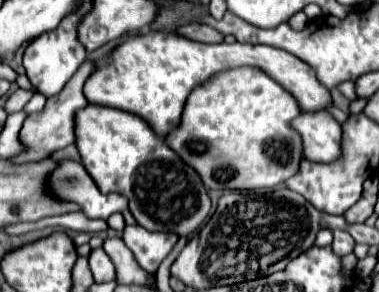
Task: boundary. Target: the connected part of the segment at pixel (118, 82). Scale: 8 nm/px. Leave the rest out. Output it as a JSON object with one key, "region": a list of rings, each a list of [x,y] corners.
{"region":[[[150,31],[146,35],[126,39],[110,55],[112,63],[108,63],[108,67],[100,67],[100,71],[96,71],[96,75],[92,75],[92,79],[88,79],[88,83],[84,85],[84,95],[88,103],[134,113],[148,121],[158,137],[166,137],[180,125],[182,111],[192,89],[210,81],[220,71],[242,65],[260,67],[270,77],[274,77],[274,81],[280,81],[286,91],[296,95],[300,107],[308,113],[328,111],[328,107],[332,105],[330,91],[318,81],[316,71],[308,63],[300,61],[296,55],[284,49],[270,45],[252,45],[238,41],[202,45],[192,43],[190,39],[180,39],[180,35],[176,33]]]}

